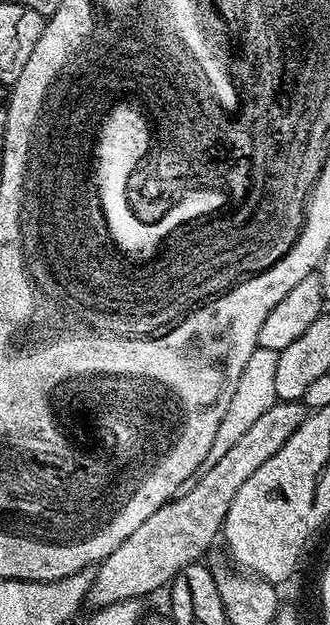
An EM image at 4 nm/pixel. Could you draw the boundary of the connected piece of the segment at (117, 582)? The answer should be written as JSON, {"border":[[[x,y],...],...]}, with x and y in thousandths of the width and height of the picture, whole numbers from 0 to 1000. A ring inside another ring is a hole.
{"border":[[[842,642],[818,650],[582,786],[497,805],[485,818],[470,818],[285,910],[285,931],[261,947],[261,962],[279,965],[285,974],[312,974],[339,965],[442,958],[476,942],[500,944],[527,922],[555,917],[570,906],[609,899],[636,870],[664,864],[691,811],[703,811],[703,798],[715,798],[715,786],[752,768],[752,760],[776,754],[776,747],[824,734],[824,728],[873,709],[885,690],[921,677],[930,664],[927,650],[897,642]]]}

